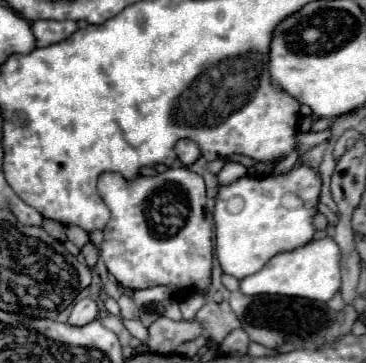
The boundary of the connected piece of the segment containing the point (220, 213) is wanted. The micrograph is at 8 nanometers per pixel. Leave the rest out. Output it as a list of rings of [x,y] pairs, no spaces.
[[[295,164],[285,174],[271,174],[265,178],[243,176],[231,184],[219,186],[213,220],[215,220],[215,244],[217,244],[215,252],[223,272],[229,276],[235,276],[237,280],[243,280],[259,272],[275,254],[297,248],[299,244],[305,244],[307,240],[311,240],[315,234],[313,216],[317,212],[319,192],[321,192],[321,176],[317,170],[313,170],[307,164]]]

